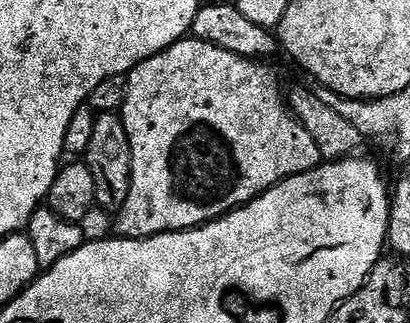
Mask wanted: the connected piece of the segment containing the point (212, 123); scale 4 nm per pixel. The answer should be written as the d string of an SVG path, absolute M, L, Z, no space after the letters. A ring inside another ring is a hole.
M186 36L175 45L160 50L155 56L143 60L134 70L129 71L125 83L125 99L119 115L127 128L127 140L131 144L131 192L127 192L127 200L116 215L116 233L123 238L152 238L155 234L169 234L173 230L193 230L197 226L204 226L206 222L213 222L241 206L246 206L252 198L258 198L284 178L306 174L323 162L319 148L315 148L315 140L311 140L311 132L303 128L303 124L298 118L294 118L289 109L283 90L281 94L281 82L269 64L244 58L235 52L227 52L215 44L207 44L192 36Z

